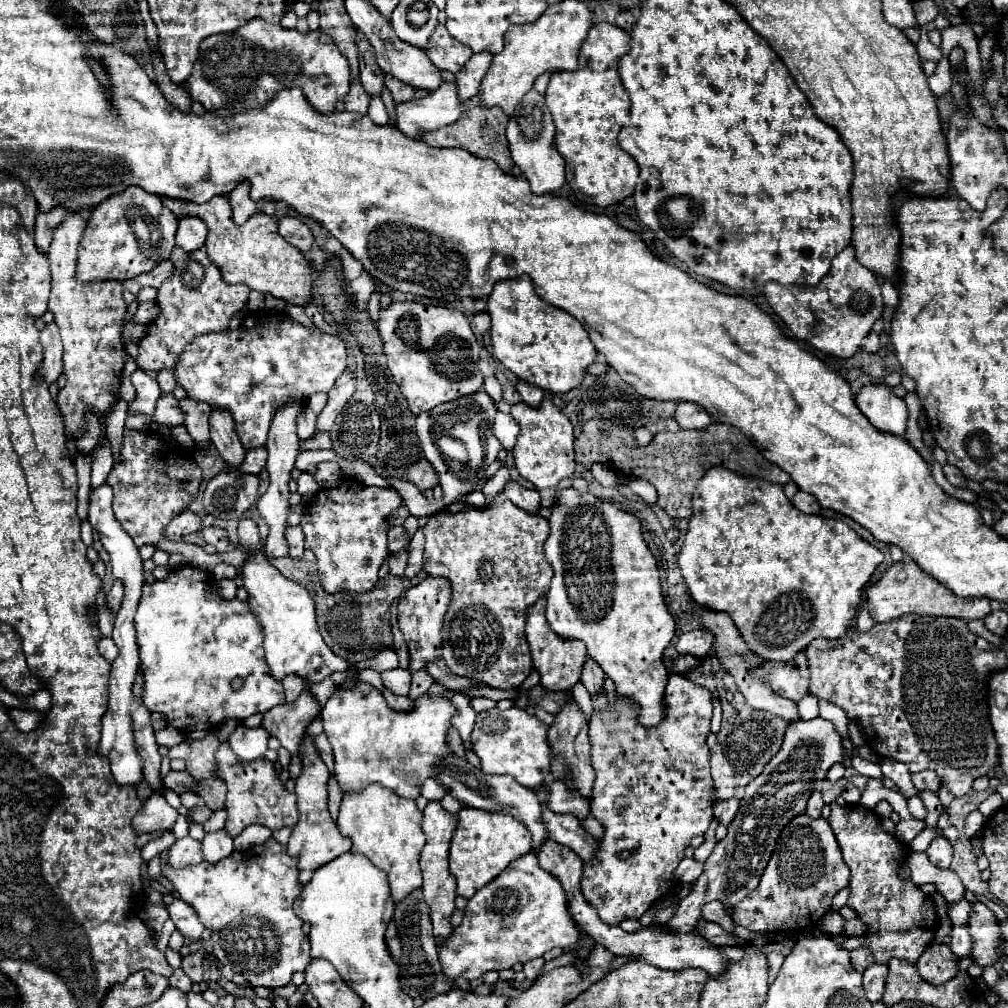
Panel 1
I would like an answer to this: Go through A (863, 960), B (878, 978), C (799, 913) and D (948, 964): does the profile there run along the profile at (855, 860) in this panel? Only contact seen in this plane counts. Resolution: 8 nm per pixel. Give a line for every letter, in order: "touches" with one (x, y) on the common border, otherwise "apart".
A: touches (870, 952)
B: touches (881, 963)
C: touches (840, 850)
D: touches (924, 951)

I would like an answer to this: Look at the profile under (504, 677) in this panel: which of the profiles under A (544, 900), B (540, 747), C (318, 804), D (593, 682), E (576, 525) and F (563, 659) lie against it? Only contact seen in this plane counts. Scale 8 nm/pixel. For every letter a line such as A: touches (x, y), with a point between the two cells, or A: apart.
A: apart
B: apart
C: apart
D: apart
E: touches (547, 558)
F: touches (525, 631)

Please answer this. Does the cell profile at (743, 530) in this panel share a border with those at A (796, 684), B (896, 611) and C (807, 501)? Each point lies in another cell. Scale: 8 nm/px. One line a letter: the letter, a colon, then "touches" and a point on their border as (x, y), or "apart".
A: touches (782, 661)
B: touches (863, 592)
C: touches (801, 510)

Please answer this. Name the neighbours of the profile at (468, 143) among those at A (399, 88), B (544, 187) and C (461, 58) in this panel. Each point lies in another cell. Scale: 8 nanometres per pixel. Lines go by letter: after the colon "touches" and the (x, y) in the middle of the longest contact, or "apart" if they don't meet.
A: apart
B: touches (507, 141)
C: apart

